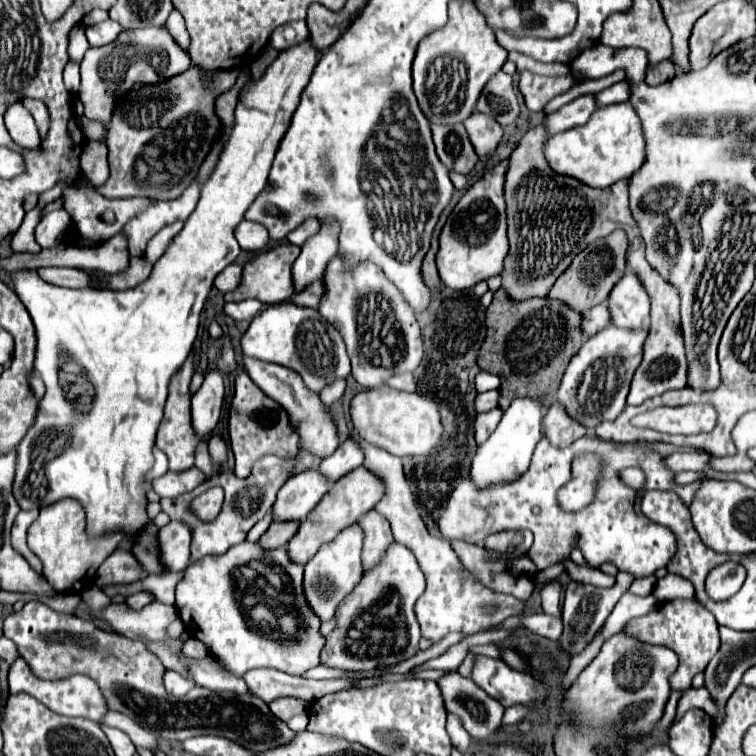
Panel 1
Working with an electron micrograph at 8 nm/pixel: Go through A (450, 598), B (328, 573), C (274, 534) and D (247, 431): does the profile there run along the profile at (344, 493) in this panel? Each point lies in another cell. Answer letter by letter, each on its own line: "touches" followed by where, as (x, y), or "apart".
A: touches (380, 480)
B: touches (328, 542)
C: touches (293, 534)
D: apart

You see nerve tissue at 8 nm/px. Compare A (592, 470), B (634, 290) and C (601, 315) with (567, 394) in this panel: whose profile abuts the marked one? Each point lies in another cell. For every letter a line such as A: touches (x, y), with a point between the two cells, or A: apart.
A: apart
B: touches (626, 329)
C: touches (597, 332)

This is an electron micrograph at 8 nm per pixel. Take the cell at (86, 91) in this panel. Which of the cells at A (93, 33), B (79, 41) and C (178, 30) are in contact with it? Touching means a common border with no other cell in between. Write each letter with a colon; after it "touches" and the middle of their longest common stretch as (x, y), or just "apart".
A: touches (108, 43)
B: touches (84, 55)
C: touches (174, 40)

